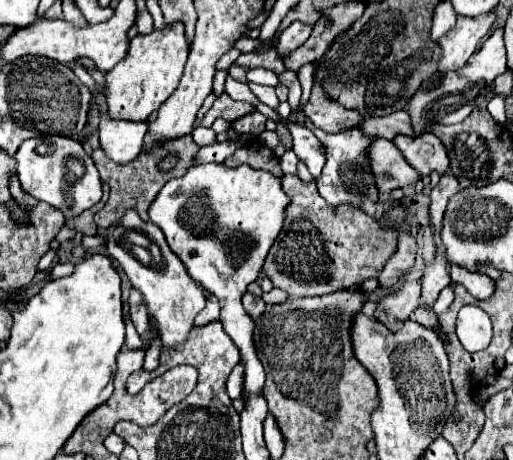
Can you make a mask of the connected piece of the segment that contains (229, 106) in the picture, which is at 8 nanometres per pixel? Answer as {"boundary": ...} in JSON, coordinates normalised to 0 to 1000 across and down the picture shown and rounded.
{"boundary":[[[425,207],[425,215],[417,220],[413,237],[394,254],[390,272],[413,272],[417,259],[433,254],[441,263],[456,263],[480,246],[491,246],[495,233],[487,224],[468,224],[468,220],[456,220],[452,211],[444,207]]]}

